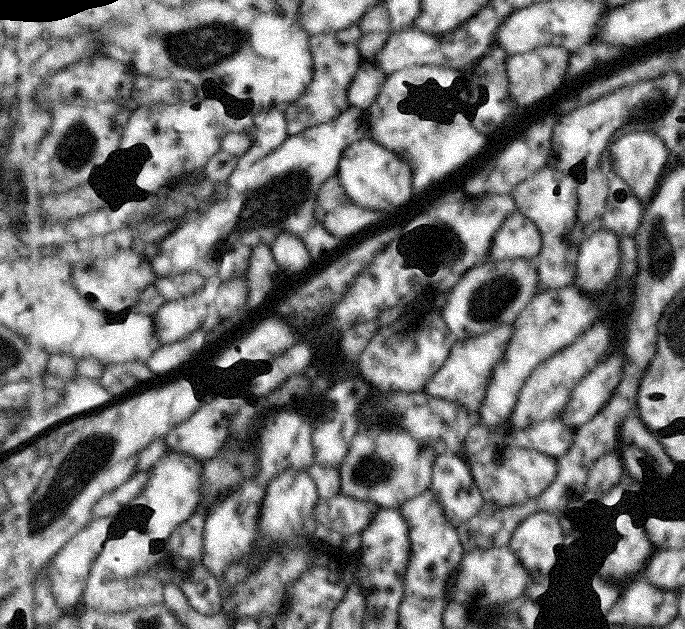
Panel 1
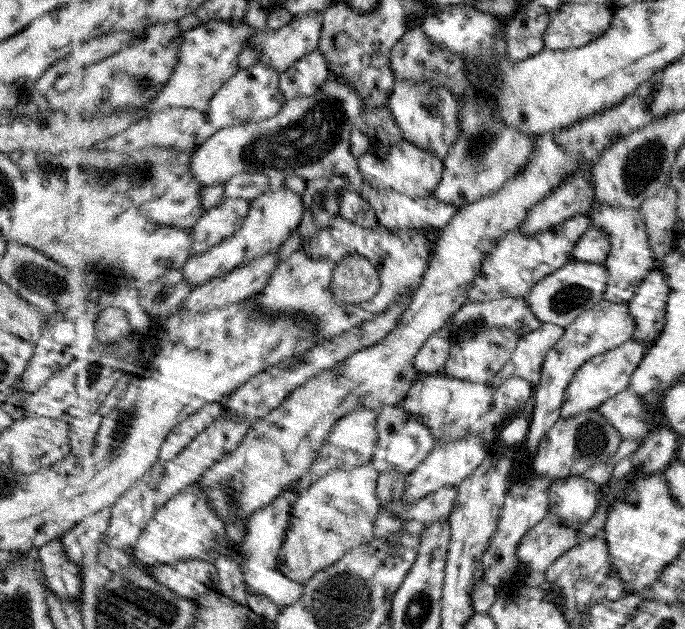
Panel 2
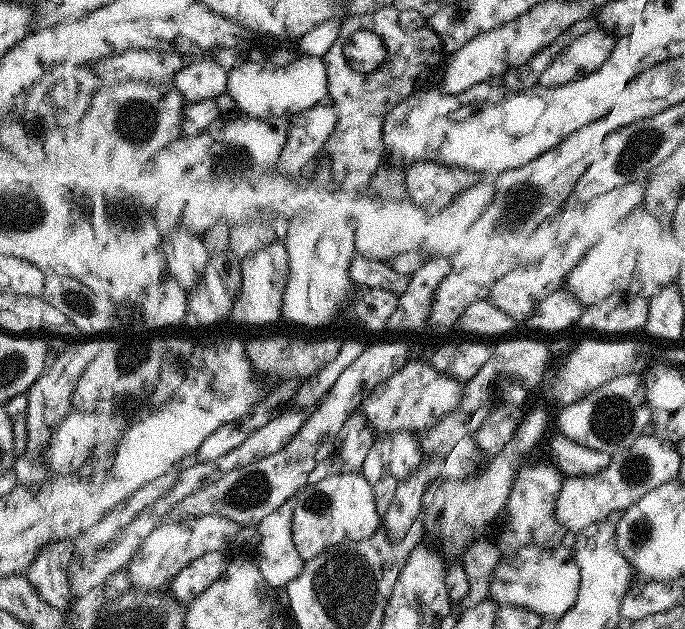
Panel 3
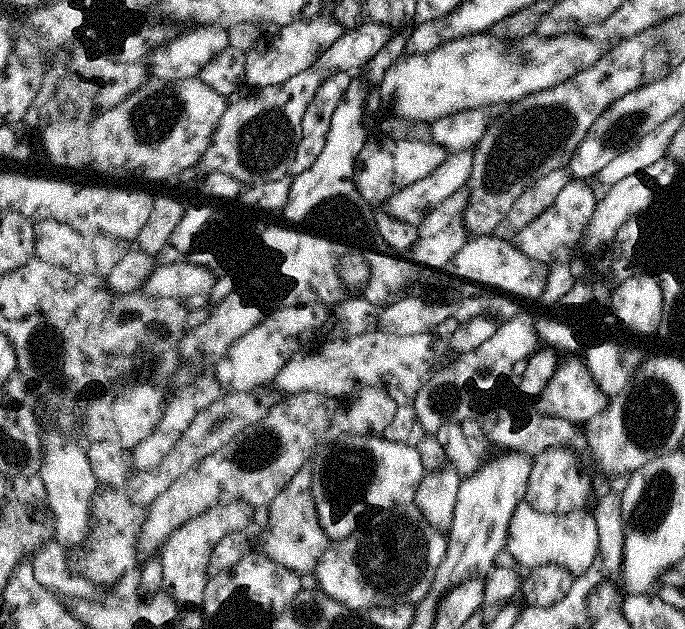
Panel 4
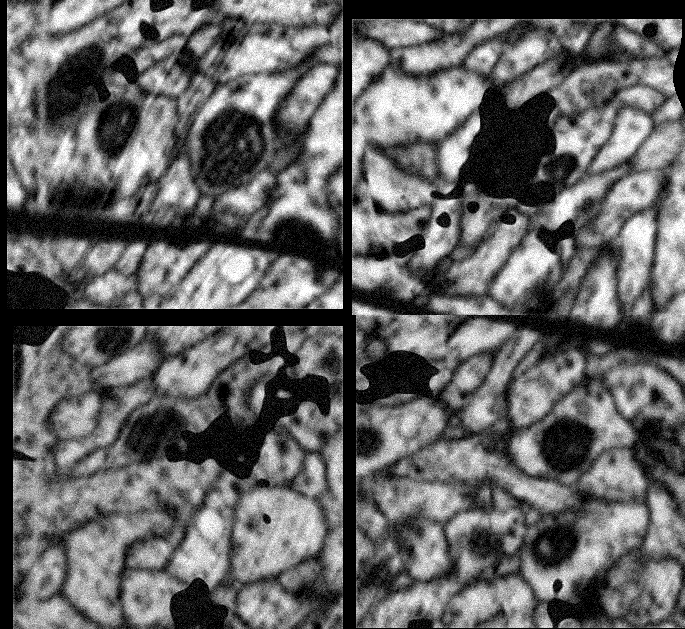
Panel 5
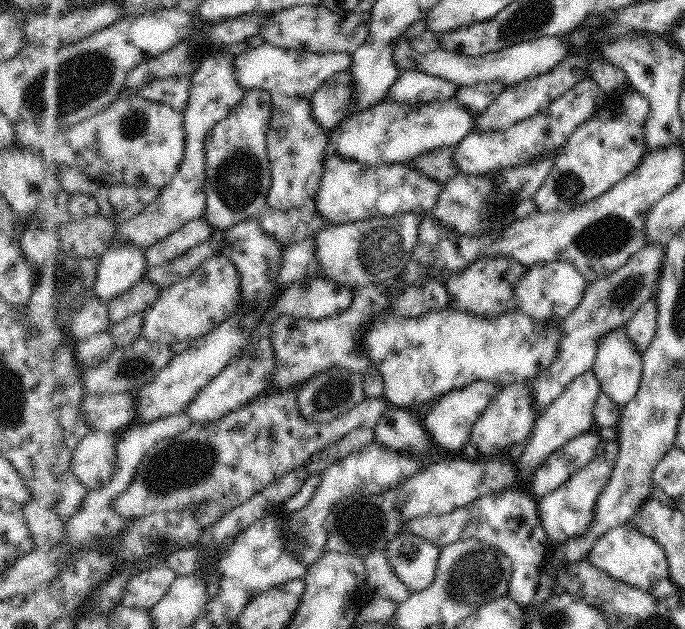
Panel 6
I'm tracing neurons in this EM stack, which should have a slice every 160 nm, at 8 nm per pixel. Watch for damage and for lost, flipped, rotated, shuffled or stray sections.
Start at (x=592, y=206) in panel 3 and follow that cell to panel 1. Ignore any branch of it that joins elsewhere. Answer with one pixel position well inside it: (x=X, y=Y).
(x=520, y=238)

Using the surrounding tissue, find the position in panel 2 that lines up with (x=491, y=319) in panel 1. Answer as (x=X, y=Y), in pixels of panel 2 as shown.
(x=554, y=316)

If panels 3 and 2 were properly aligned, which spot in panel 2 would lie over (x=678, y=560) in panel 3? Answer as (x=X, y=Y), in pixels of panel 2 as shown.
(x=651, y=586)

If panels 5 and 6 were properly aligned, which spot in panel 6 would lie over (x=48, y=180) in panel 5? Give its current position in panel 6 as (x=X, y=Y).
(x=58, y=152)

